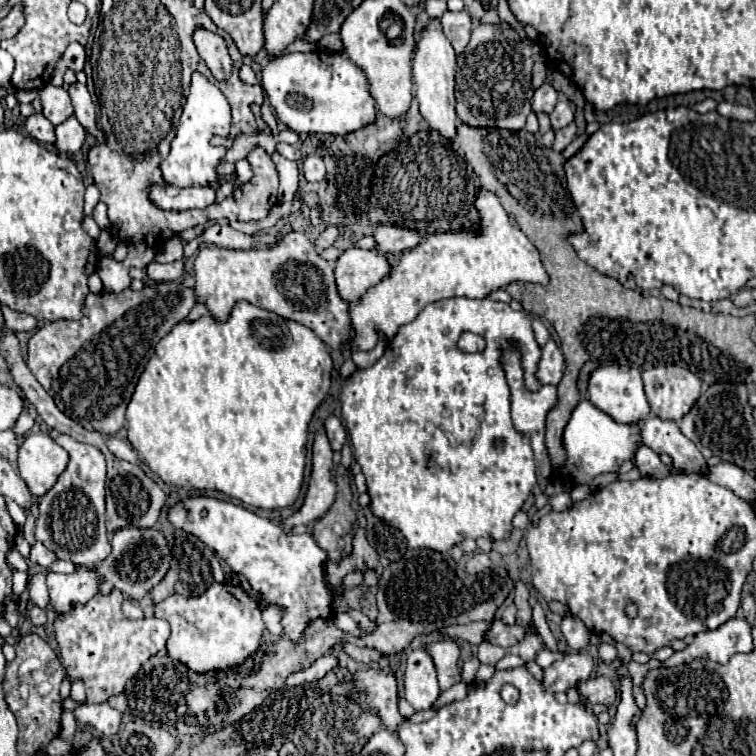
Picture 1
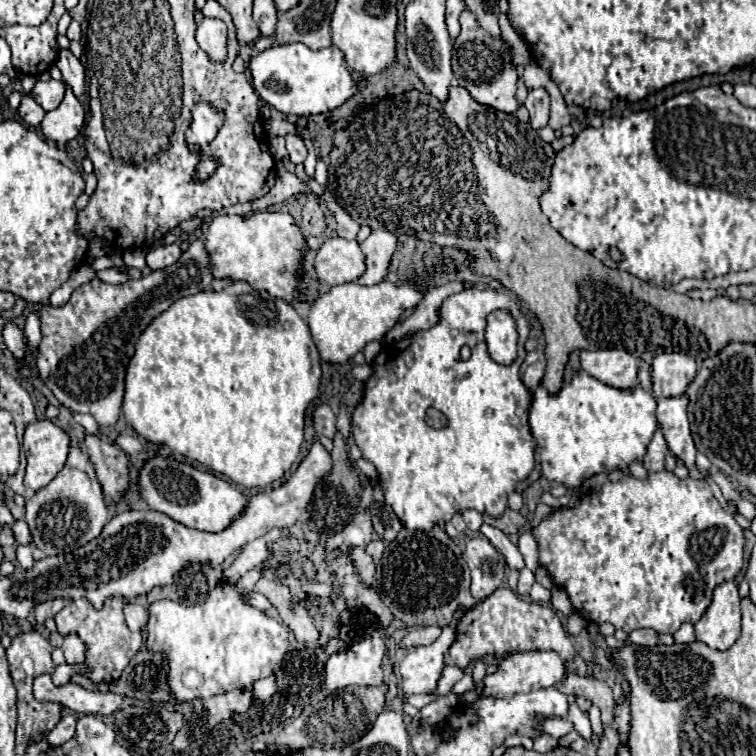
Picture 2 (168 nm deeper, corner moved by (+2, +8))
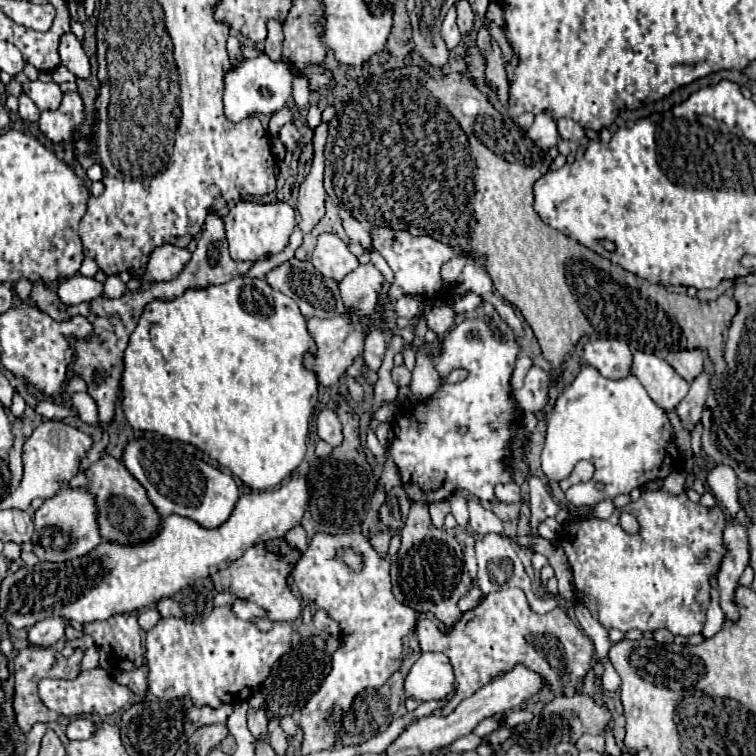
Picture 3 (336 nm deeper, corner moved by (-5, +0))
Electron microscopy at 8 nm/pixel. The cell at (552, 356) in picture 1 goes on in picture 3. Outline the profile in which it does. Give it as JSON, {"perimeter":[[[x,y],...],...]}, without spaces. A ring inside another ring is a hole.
{"perimeter":[[[531,367],[521,391],[513,391],[513,399],[523,411],[539,411],[547,403],[549,385],[551,385],[549,373],[541,367]]]}

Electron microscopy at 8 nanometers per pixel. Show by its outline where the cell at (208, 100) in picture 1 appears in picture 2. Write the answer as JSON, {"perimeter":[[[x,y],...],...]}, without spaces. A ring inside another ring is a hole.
{"perimeter":[[[198,103],[192,109],[192,125],[186,131],[188,145],[192,149],[198,149],[204,143],[210,143],[216,137],[220,123],[222,123],[222,115],[218,111],[214,111],[208,103]]]}

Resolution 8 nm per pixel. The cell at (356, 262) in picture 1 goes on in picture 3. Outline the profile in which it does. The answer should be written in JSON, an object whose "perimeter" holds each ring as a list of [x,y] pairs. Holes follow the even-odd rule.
{"perimeter":[[[331,233],[319,235],[317,247],[311,255],[311,263],[315,265],[315,269],[319,273],[323,273],[323,277],[333,279],[337,283],[345,275],[355,271],[355,267],[359,267],[359,261],[349,251],[349,247],[339,237],[335,237]]]}

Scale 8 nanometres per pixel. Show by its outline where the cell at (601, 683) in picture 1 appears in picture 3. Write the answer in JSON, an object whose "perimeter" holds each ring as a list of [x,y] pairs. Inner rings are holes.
{"perimeter":[[[575,693],[573,697],[559,695],[533,719],[533,723],[517,725],[513,739],[515,739],[515,743],[519,743],[531,751],[547,749],[547,747],[557,745],[557,743],[575,745],[583,733],[603,735],[605,729],[611,727],[611,719],[613,719],[613,713],[603,703],[597,703],[593,697],[589,697],[585,693]]]}

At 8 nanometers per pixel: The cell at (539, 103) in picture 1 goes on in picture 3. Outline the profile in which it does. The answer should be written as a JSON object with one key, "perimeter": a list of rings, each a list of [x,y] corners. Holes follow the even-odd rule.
{"perimeter":[[[541,111],[541,113],[535,117],[535,123],[531,125],[531,129],[529,129],[527,133],[529,133],[529,137],[535,141],[535,145],[541,147],[541,149],[555,147],[557,141],[559,141],[559,133],[557,133],[555,119],[553,119],[551,115],[547,115],[545,111]]]}

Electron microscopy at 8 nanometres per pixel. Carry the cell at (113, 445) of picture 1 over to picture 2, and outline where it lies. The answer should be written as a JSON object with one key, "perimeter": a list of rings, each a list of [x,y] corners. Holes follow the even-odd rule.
{"perimeter":[[[72,413],[73,419],[76,423],[84,427],[84,429],[90,434],[97,434],[99,427],[94,417],[90,414]]]}

